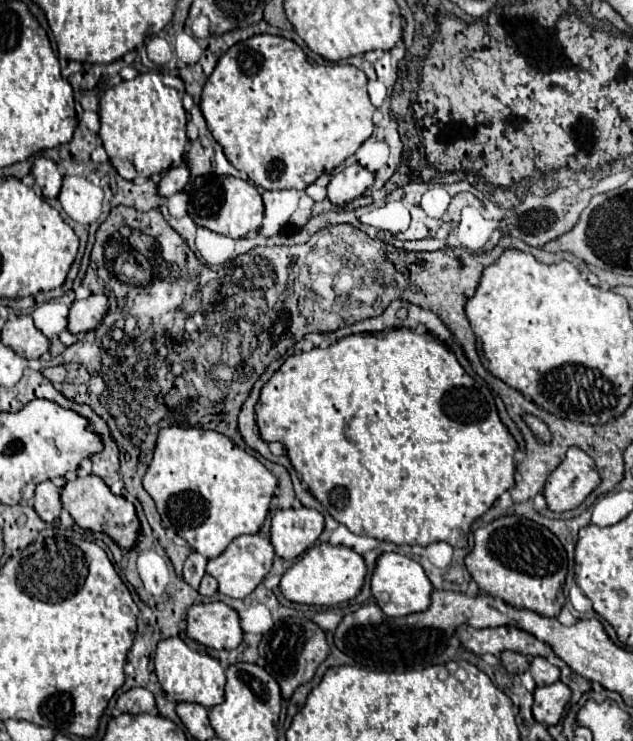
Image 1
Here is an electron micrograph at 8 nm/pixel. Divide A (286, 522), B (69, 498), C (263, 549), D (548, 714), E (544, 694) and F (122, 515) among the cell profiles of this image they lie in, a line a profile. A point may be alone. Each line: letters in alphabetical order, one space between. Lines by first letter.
A
B F
C
D E

